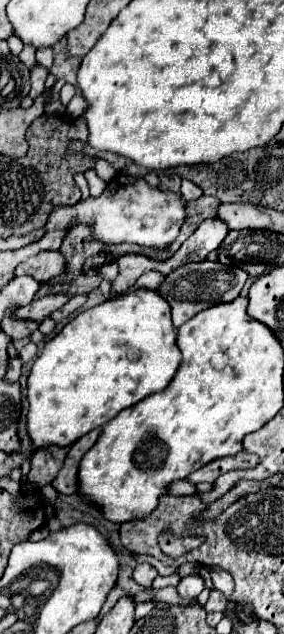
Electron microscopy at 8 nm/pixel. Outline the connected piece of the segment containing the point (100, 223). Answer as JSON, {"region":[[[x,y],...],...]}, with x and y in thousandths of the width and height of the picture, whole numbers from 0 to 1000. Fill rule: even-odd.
{"region":[[[415,276],[373,292],[352,311],[310,311],[246,326],[197,326],[176,336],[176,345],[162,349],[155,361],[162,368],[232,364],[254,358],[261,349],[317,358],[324,374],[380,386],[479,383],[479,386],[577,393],[620,377],[648,352],[648,320],[613,304],[585,304],[585,301],[528,295],[500,279]]]}

